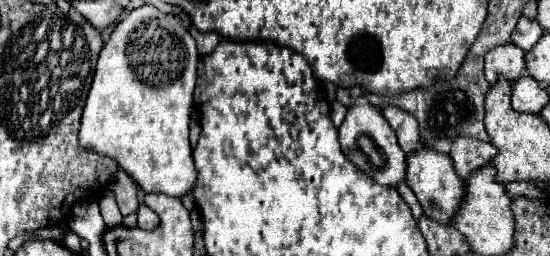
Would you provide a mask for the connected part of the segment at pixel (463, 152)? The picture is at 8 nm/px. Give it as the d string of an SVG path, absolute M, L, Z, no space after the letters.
M456 137L450 147L450 157L454 161L456 173L464 179L474 169L490 163L490 159L496 155L496 147L492 143L482 143L478 139L470 137Z

